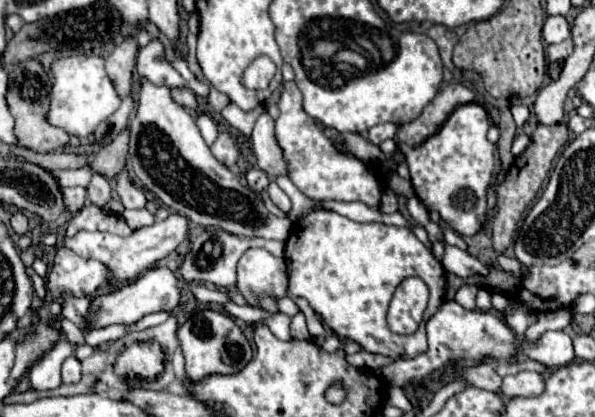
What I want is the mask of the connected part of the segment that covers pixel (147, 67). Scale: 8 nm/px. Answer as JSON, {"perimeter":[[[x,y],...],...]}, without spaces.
{"perimeter":[[[153,39],[137,55],[137,73],[153,85],[165,85],[169,89],[187,87],[187,81],[167,61],[157,61],[157,57],[163,53],[165,51],[163,51],[163,45],[159,43],[159,39]]]}

